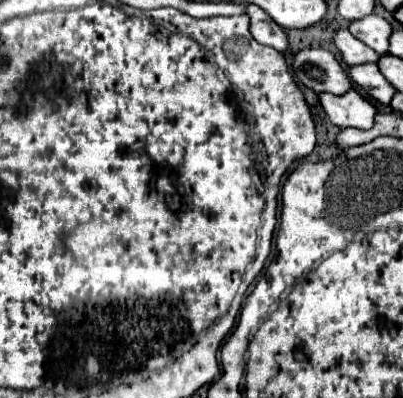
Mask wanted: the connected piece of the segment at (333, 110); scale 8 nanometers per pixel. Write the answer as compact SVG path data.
M354 89L346 91L344 95L332 93L318 93L320 105L328 119L338 127L356 127L356 129L370 129L374 125L376 107L364 99Z

